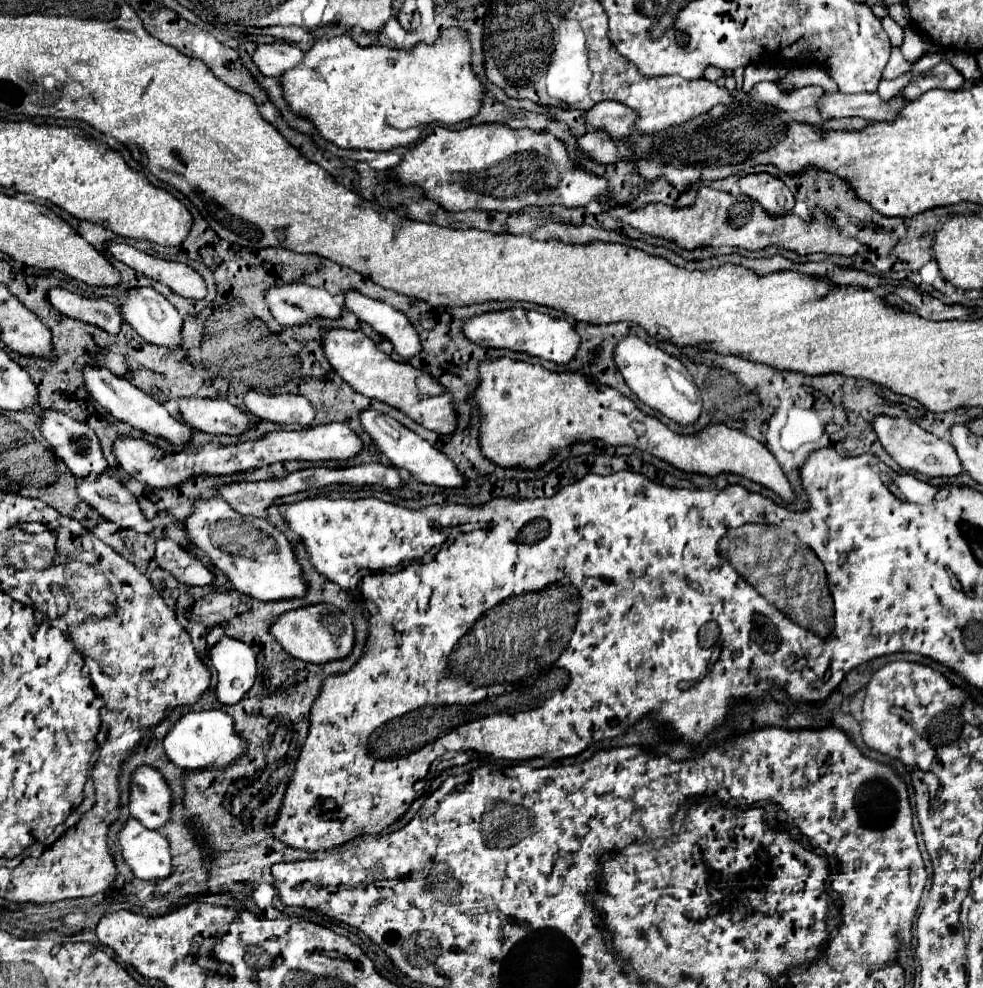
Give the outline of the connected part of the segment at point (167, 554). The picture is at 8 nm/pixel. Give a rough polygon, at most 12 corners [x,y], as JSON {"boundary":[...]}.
{"boundary":[[158,540],[156,560],[178,582],[208,586],[216,578],[184,546]]}

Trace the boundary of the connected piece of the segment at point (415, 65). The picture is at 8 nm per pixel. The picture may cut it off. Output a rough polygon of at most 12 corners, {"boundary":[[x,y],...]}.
{"boundary":[[464,30],[434,46],[320,38],[280,76],[340,148],[478,114]]}

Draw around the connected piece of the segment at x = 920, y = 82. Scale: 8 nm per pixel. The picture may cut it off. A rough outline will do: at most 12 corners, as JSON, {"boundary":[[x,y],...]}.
{"boundary":[[946,60],[900,90],[916,100],[934,88],[958,90],[962,74]]}

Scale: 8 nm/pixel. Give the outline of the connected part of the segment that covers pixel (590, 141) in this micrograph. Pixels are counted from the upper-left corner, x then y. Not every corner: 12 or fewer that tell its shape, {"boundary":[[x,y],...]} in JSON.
{"boundary":[[586,132],[578,150],[598,162],[618,162],[616,142],[604,132]]}

